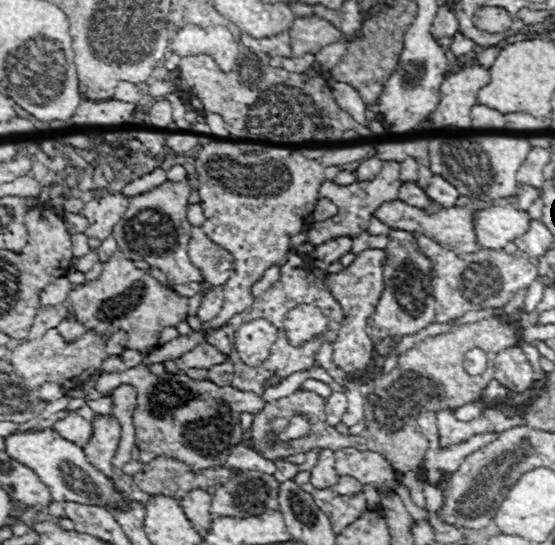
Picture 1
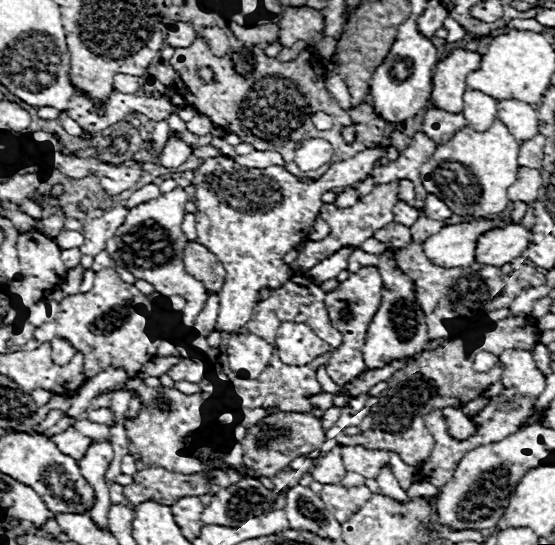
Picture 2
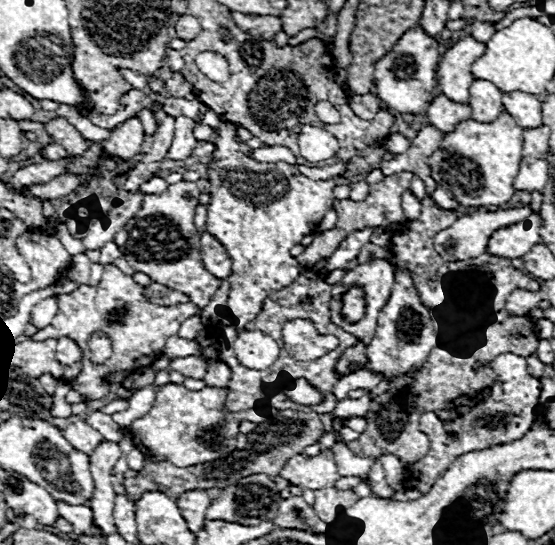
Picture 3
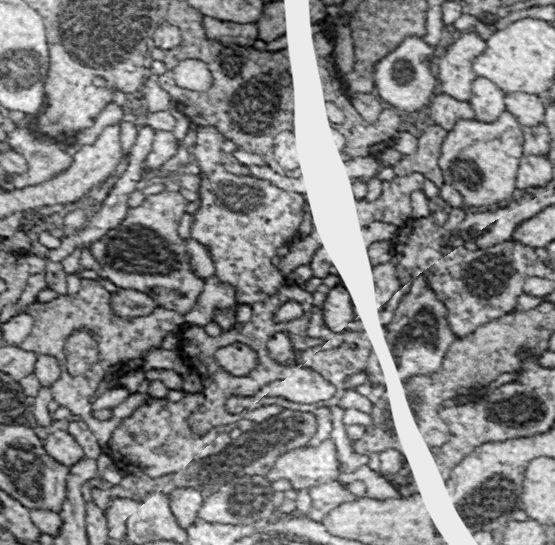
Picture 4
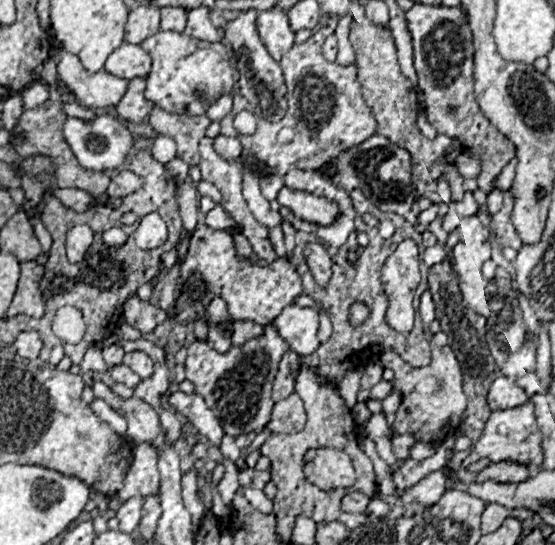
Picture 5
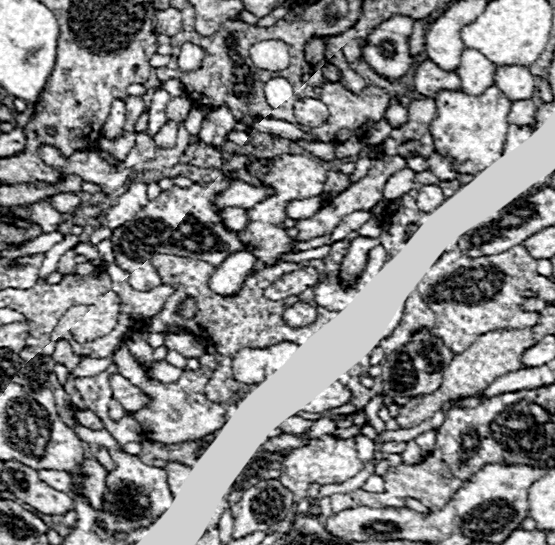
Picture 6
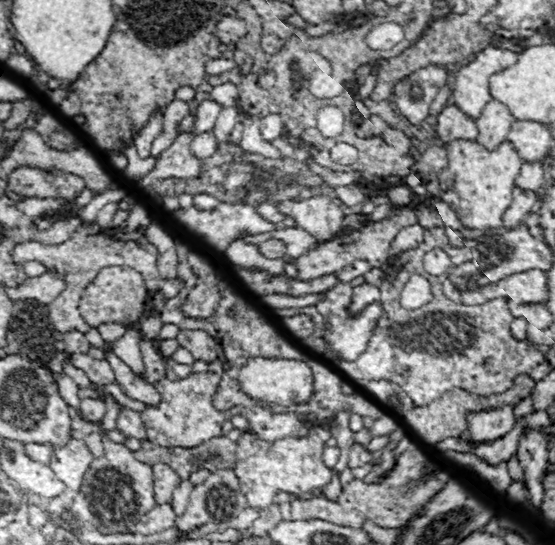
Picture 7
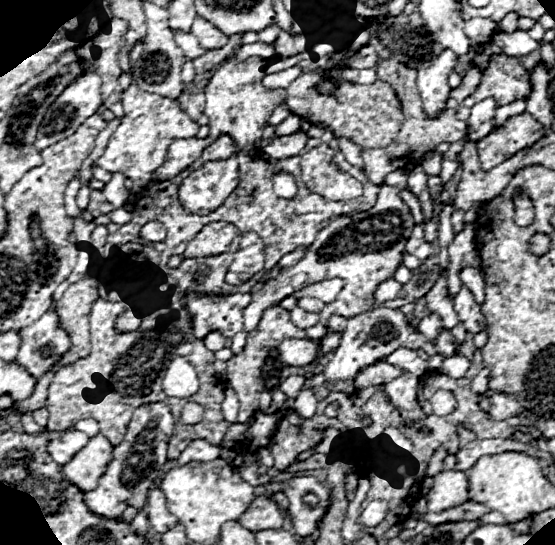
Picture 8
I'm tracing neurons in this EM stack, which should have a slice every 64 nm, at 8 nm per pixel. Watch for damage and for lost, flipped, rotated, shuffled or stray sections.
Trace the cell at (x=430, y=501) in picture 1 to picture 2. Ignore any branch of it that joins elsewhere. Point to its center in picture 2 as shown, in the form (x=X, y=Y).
(x=418, y=489)

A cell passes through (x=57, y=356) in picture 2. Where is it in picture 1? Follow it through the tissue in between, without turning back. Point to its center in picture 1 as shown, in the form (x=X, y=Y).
(x=71, y=330)

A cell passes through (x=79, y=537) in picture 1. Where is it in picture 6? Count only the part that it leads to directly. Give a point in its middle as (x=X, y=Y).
(x=5, y=525)

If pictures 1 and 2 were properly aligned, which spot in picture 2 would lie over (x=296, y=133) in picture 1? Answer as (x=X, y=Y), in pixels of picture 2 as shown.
(x=289, y=124)

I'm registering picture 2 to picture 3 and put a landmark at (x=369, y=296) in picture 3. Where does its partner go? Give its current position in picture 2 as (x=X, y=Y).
(x=362, y=302)

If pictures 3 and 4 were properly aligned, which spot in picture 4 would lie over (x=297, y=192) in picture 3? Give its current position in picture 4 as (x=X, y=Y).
(x=273, y=204)

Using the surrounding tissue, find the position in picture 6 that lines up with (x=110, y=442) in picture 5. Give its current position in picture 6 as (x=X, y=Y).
(x=88, y=119)

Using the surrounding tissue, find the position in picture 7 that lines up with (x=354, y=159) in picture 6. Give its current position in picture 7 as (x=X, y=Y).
(x=373, y=204)

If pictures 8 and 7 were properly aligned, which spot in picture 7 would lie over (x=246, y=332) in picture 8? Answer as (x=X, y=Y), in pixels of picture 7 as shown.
(x=341, y=273)

